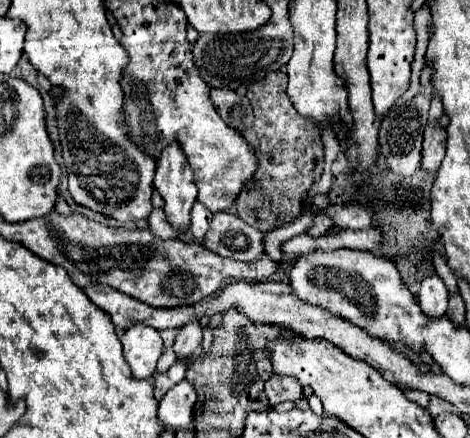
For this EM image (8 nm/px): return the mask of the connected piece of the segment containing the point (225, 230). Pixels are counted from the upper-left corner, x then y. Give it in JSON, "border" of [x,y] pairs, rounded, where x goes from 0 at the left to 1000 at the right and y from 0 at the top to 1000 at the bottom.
{"border":[[[462,484],[436,539],[436,566],[496,594],[547,594],[564,580],[564,534],[513,507],[500,489]]]}

